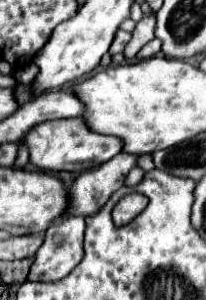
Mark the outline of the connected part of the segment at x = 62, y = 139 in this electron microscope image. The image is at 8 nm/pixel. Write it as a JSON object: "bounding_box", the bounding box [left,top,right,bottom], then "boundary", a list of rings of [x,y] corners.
{"bounding_box":[23,118,119,172],"boundary":[[[79,118],[49,120],[49,122],[43,122],[43,124],[37,124],[35,128],[31,128],[25,134],[23,144],[29,150],[29,162],[37,168],[51,170],[51,172],[61,172],[61,170],[85,172],[89,168],[103,164],[105,160],[113,158],[115,154],[119,154],[119,140],[91,132],[83,124],[83,120],[79,120]]]}

